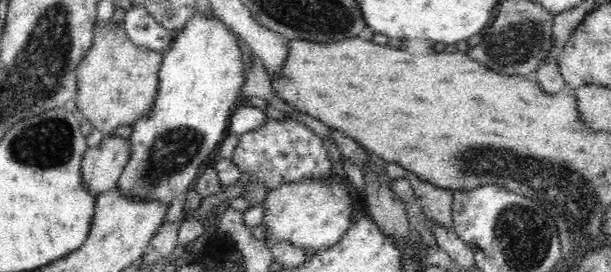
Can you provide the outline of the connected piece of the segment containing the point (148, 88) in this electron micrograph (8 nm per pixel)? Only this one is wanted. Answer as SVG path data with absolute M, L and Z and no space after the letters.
M95 20L93 43L77 71L76 112L91 123L93 130L97 129L105 136L121 125L130 125L141 117L149 117L157 99L163 58L160 52L135 45L115 21Z

